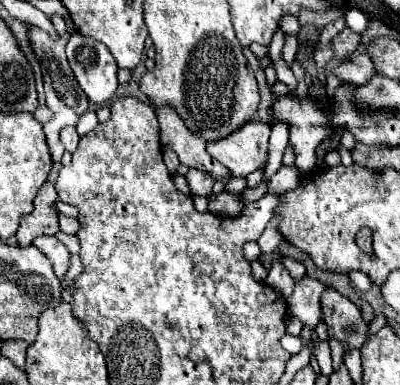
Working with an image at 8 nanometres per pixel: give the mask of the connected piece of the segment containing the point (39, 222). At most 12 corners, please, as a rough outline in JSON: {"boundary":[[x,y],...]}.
{"boundary":[[55,185],[37,193],[33,213],[21,219],[19,245],[59,231]]}

